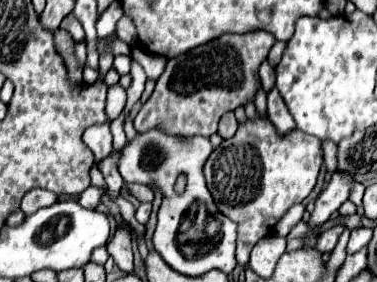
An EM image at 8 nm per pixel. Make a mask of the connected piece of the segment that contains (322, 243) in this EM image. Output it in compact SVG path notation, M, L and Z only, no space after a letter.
M335 225L335 227L331 227L331 229L323 231L323 233L319 233L319 237L317 237L317 249L319 249L321 253L333 251L333 247L335 247L339 235L343 233L343 229L345 229L343 225Z

